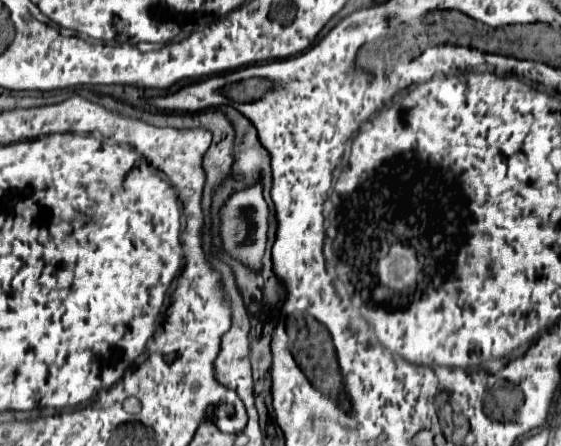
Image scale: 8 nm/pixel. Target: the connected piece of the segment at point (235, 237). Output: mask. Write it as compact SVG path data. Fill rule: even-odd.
M257 181L251 187L229 195L229 199L223 203L219 211L219 219L221 219L219 235L223 251L231 259L237 259L245 267L249 267L253 273L261 271L261 261L267 247L267 227L269 227L269 207L263 199L263 185Z

